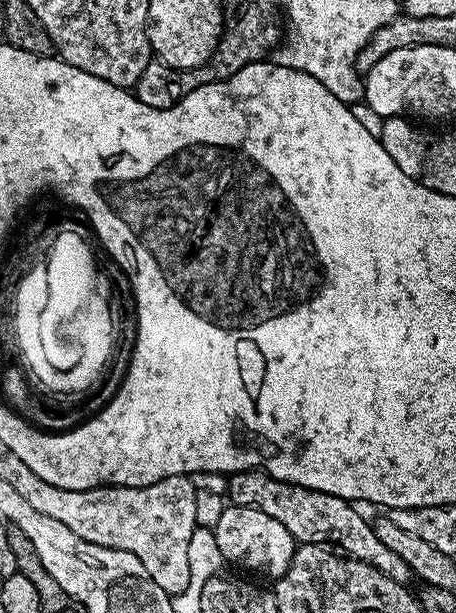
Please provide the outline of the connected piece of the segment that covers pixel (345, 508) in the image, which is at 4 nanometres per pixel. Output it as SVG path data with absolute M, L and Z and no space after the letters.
M250 469L232 473L227 477L225 497L232 505L253 507L253 511L265 511L269 519L277 519L277 523L282 523L285 531L289 531L289 535L293 535L293 539L299 545L326 546L331 543L327 541L336 541L340 545L338 548L348 558L369 563L375 569L380 569L386 577L392 577L394 581L407 583L412 580L413 574L405 559L401 559L401 555L393 555L393 551L389 551L389 547L385 547L385 543L377 539L374 524L370 520L367 522L355 510L358 508L352 502L337 495L325 495L321 491L278 481L262 469Z

